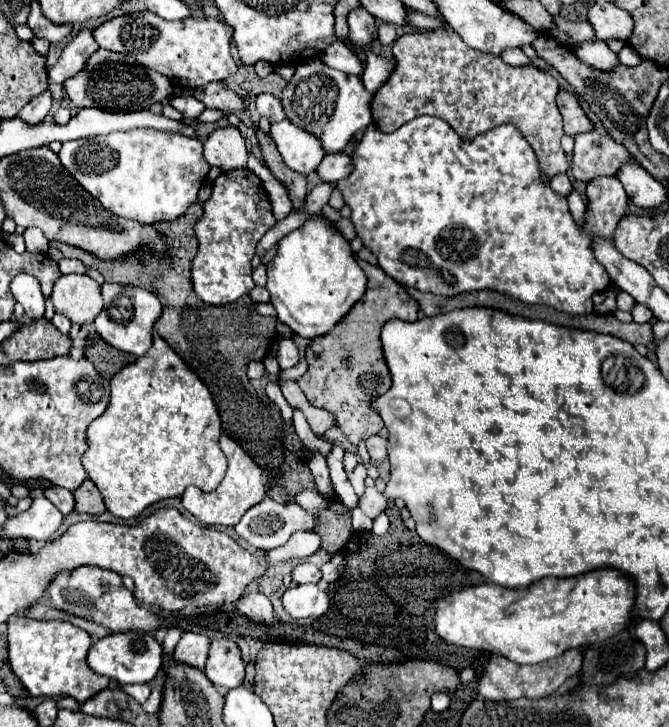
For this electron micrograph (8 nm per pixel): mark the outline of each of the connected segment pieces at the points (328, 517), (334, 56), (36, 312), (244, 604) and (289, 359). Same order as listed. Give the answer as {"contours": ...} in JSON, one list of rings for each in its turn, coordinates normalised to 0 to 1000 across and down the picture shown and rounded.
{"contours":[[[[493,702],[478,704],[478,710],[472,710],[472,724],[469,729],[478,735],[481,740],[481,757],[499,762],[508,759],[517,746],[523,743],[529,726],[523,721],[523,710],[502,710]]],[[[502,55],[499,61],[490,63],[490,69],[481,72],[478,83],[484,83],[487,91],[505,94],[517,102],[538,102],[541,91],[538,83],[529,77],[529,72],[514,61],[514,55]]],[[[27,377],[18,388],[15,388],[15,399],[24,410],[24,415],[30,415],[36,421],[36,429],[48,437],[57,440],[66,435],[66,418],[69,410],[60,402],[60,391],[51,380],[42,377]]],[[[371,814],[353,828],[353,839],[359,839],[368,850],[374,850],[383,858],[398,858],[407,861],[413,856],[413,845],[407,839],[407,828],[392,820],[392,814]]],[[[422,465],[419,473],[416,473],[416,490],[413,490],[413,495],[416,495],[416,501],[419,501],[422,509],[439,503],[445,498],[445,479],[442,479],[442,473],[436,468],[430,468],[430,465]]]]}

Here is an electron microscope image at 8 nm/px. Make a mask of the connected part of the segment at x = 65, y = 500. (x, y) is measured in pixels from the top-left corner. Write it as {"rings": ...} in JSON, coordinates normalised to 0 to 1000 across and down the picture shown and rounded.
{"rings":[[[72,669],[66,671],[66,682],[84,693],[96,707],[105,707],[111,702],[111,682],[105,674],[96,674],[90,669]]]}

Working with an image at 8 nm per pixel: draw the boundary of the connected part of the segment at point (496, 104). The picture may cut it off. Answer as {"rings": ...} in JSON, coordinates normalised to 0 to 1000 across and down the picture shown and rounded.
{"rings":[[[664,33],[652,41],[619,41],[589,55],[592,94],[556,135],[559,171],[571,182],[589,182],[622,160],[640,157],[667,165],[682,184],[706,193],[747,171],[768,171],[801,209],[807,237],[819,245],[849,237],[849,220],[837,201],[840,160],[831,146],[834,110],[801,91],[768,94],[750,80],[706,69]]]}

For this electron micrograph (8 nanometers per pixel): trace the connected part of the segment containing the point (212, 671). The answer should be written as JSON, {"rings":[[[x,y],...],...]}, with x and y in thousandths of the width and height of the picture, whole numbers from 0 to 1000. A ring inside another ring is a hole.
{"rings":[[[314,880],[312,902],[305,926],[326,946],[353,946],[365,938],[365,911],[359,891],[347,880]]]}

